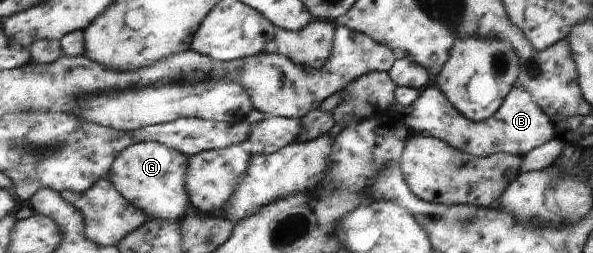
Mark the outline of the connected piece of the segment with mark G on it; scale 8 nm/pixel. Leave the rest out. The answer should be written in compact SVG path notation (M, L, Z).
M154 141L136 143L124 149L115 158L106 178L115 184L116 190L132 203L132 206L143 210L150 219L163 218L178 223L187 214L188 208L191 208L187 192L189 160L190 157L186 154L164 143Z

